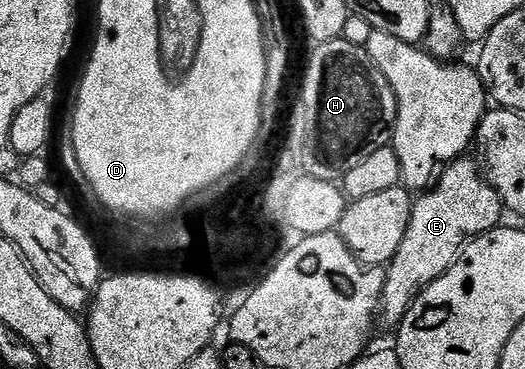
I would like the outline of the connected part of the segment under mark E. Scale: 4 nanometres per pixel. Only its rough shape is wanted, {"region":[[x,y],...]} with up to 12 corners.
{"region":[[473,162],[412,204],[385,269],[382,324],[399,326],[503,200]]}

